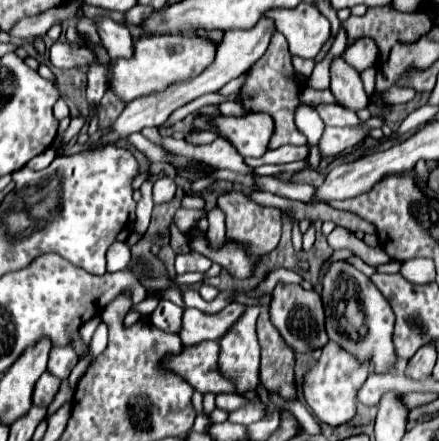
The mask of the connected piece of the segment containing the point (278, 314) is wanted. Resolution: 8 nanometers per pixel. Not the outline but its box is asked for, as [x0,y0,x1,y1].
[271,284,329,352]

